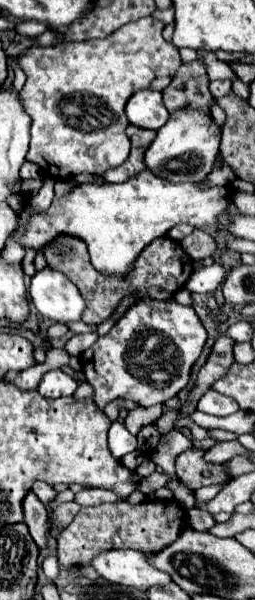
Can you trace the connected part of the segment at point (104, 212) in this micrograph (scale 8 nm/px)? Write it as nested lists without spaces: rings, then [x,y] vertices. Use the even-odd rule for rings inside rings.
[[[142,170],[132,180],[120,184],[82,184],[68,194],[54,198],[44,212],[32,212],[24,224],[24,234],[16,238],[22,248],[42,250],[58,236],[74,236],[86,242],[92,266],[104,276],[126,278],[140,252],[160,236],[166,236],[178,222],[196,228],[216,224],[232,200],[226,186],[200,190],[196,184],[172,184],[150,170]]]

